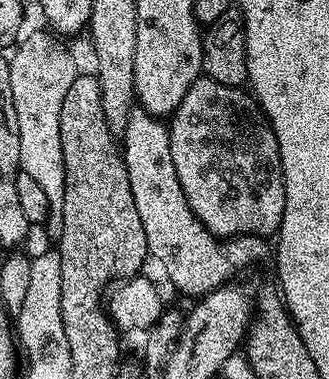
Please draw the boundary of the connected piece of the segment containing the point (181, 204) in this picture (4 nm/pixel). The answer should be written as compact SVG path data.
M140 107L134 108L123 134L123 152L150 258L161 264L162 271L179 292L200 299L213 289L230 284L236 273L259 264L268 253L270 256L271 245L264 237L216 237L199 223L187 203L187 195L183 195L183 187L179 187L175 163L171 163L169 126L162 118L153 117Z

